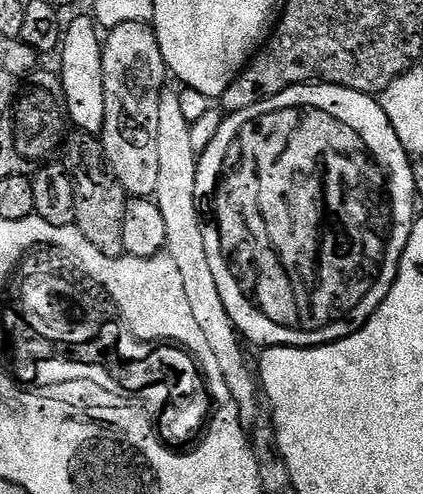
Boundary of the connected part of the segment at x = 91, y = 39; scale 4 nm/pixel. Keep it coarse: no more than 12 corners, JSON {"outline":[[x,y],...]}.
{"outline":[[93,17],[69,19],[60,77],[70,121],[106,123],[102,43]]}

